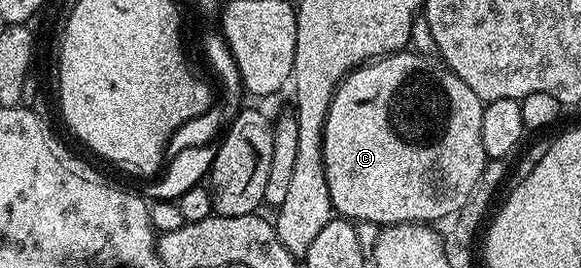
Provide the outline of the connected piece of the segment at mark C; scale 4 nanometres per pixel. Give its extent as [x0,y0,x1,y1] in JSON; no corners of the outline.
[322,49,486,225]

